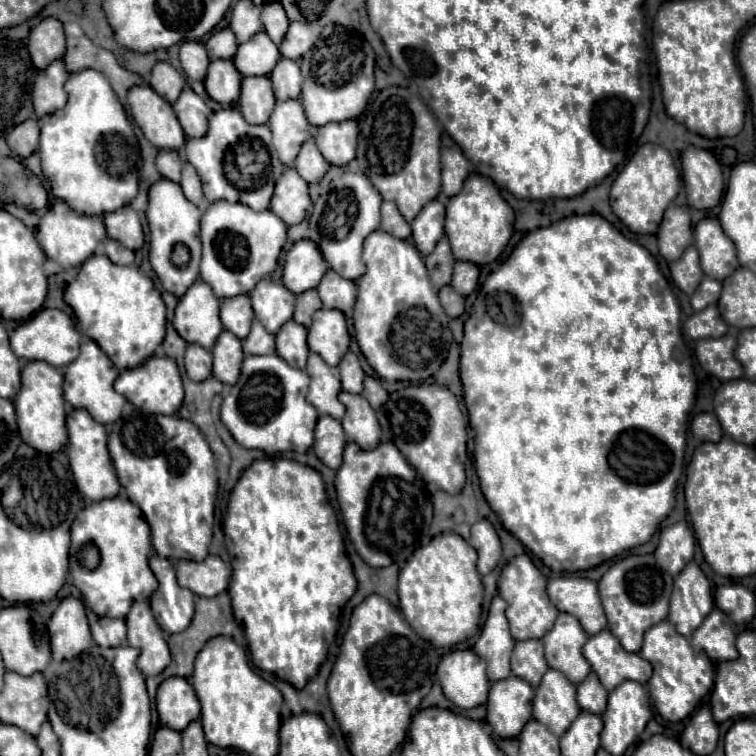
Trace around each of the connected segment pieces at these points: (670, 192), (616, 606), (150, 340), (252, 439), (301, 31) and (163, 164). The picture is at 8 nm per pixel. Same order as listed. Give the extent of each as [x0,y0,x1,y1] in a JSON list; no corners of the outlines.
[[610,143,680,235],[598,555,672,653],[66,255,166,369],[220,355,318,453],[280,23,314,59],[156,151,180,183]]

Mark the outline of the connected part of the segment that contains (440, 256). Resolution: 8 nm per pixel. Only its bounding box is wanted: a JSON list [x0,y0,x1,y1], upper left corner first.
[426,237,454,287]

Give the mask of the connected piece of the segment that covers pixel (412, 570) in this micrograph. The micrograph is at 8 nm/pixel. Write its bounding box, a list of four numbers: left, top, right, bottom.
[398,533,484,647]

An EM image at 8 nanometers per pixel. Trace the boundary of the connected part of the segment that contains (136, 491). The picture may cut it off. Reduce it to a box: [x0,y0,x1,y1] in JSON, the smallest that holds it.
[108,413,218,561]

